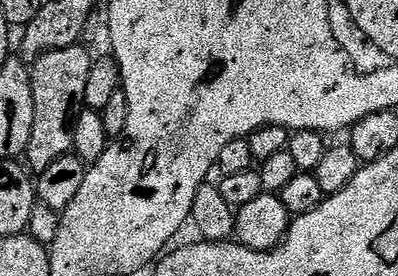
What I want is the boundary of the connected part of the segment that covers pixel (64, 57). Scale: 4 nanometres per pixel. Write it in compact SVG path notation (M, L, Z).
M77 44L70 48L58 48L45 54L31 63L32 71L32 91L34 92L34 128L30 132L30 144L26 151L26 166L29 171L39 172L50 168L54 160L65 158L67 154L72 153L74 144L74 124L76 117L80 115L81 110L85 109L84 97L86 96L86 76L90 76L93 55L88 55L83 50L83 45Z

